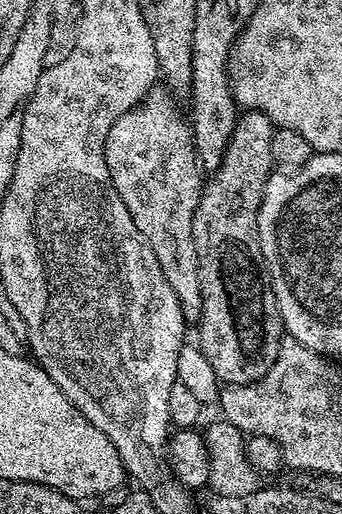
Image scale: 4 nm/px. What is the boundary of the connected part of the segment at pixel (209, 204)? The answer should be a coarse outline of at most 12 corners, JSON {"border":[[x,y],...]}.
{"border":[[237,114],[194,213],[198,346],[224,385],[286,335],[256,228],[274,124]]}

